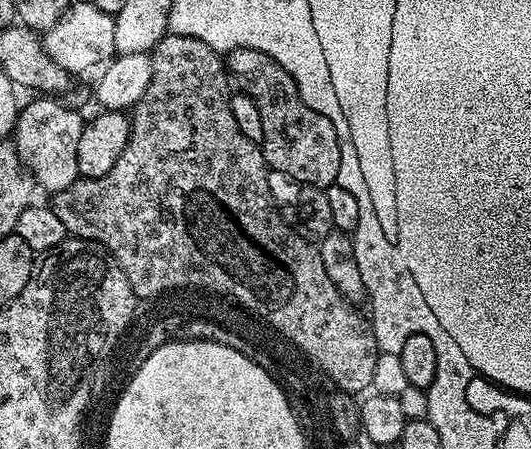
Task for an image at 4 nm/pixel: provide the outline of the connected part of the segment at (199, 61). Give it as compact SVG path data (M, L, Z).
M167 34L153 47L151 53L151 82L139 98L139 102L131 109L131 123L129 125L129 141L119 154L115 166L107 170L99 178L90 180L78 178L70 188L64 188L62 192L52 193L51 207L55 214L59 214L59 222L63 222L66 233L70 237L79 240L96 240L101 247L109 251L109 255L127 274L127 282L134 297L139 298L143 294L161 292L163 288L169 288L169 284L205 284L205 288L217 288L217 292L229 292L229 296L237 296L237 300L245 300L249 308L257 308L261 316L269 316L281 332L289 332L305 352L313 352L325 368L329 368L329 377L333 380L337 390L356 394L364 393L370 387L375 378L375 362L379 355L379 341L373 335L370 321L365 320L352 308L350 301L335 290L335 282L327 278L327 272L323 270L323 258L318 245L309 244L285 221L284 215L273 205L273 196L269 193L270 169L265 162L265 155L261 152L258 141L247 138L235 122L235 114L231 114L229 98L231 95L231 80L227 75L227 67L222 58L217 55L215 49L207 46L207 42L199 42L199 38L187 38Z

